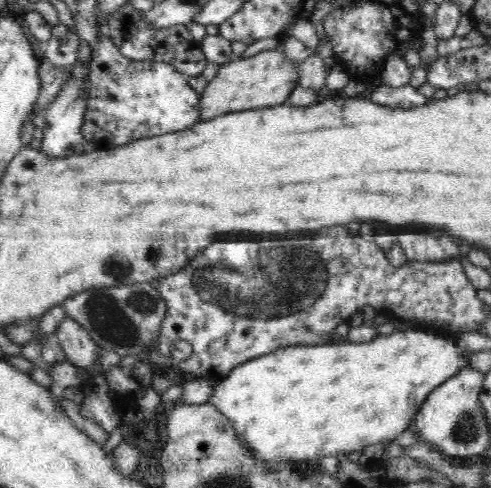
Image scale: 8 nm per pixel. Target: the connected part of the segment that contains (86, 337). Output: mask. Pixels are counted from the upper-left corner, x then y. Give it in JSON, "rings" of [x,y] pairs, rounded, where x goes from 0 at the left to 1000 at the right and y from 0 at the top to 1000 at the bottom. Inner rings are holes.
{"rings":[[[132,645],[112,676],[112,686],[116,686],[116,695],[122,695],[118,711],[124,719],[132,719],[136,740],[163,760],[189,752],[189,744],[198,740],[198,719],[204,719],[204,713],[171,670]]]}

